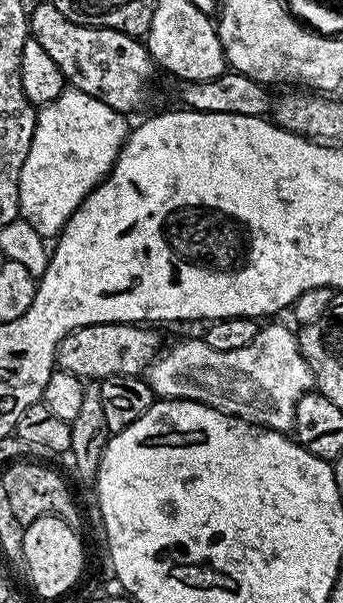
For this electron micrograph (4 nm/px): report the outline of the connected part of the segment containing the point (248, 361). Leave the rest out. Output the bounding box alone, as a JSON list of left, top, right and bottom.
[148,320,315,432]

